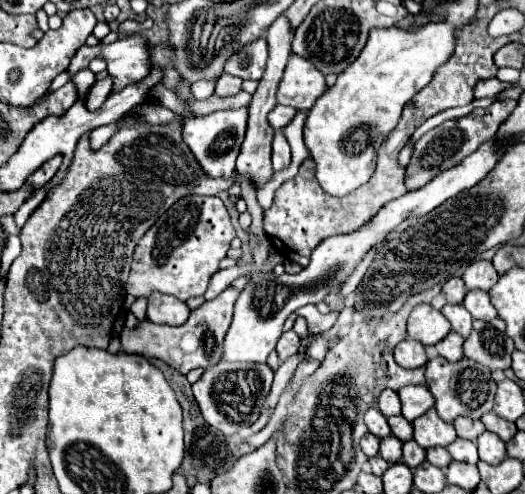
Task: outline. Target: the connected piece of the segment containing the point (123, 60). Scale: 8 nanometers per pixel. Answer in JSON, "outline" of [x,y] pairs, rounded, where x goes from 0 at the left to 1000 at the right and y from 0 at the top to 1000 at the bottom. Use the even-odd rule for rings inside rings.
{"outline":[[[267,69],[236,73],[217,89],[194,89],[194,85],[183,93],[160,89],[137,117],[137,130],[133,138],[126,138],[126,150],[141,154],[149,142],[168,138],[171,121],[179,117],[202,121],[206,150],[215,160],[213,186],[223,186],[251,166],[278,158],[286,146],[278,81]]]}

